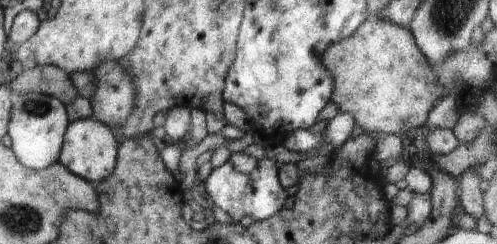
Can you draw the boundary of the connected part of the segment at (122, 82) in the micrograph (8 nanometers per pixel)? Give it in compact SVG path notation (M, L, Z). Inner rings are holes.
M116 60L102 62L92 72L96 76L96 91L89 102L94 119L113 128L120 127L136 104L136 87L132 78Z

